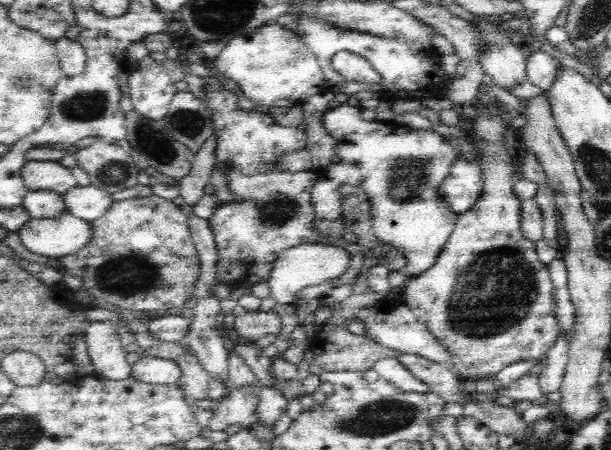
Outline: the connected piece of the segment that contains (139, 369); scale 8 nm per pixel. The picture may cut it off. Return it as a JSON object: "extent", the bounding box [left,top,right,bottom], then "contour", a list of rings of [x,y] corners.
{"extent":[131,354,182,386],"contour":[[[146,354],[134,363],[131,376],[154,386],[178,385],[182,369],[174,359],[158,358]]]}

